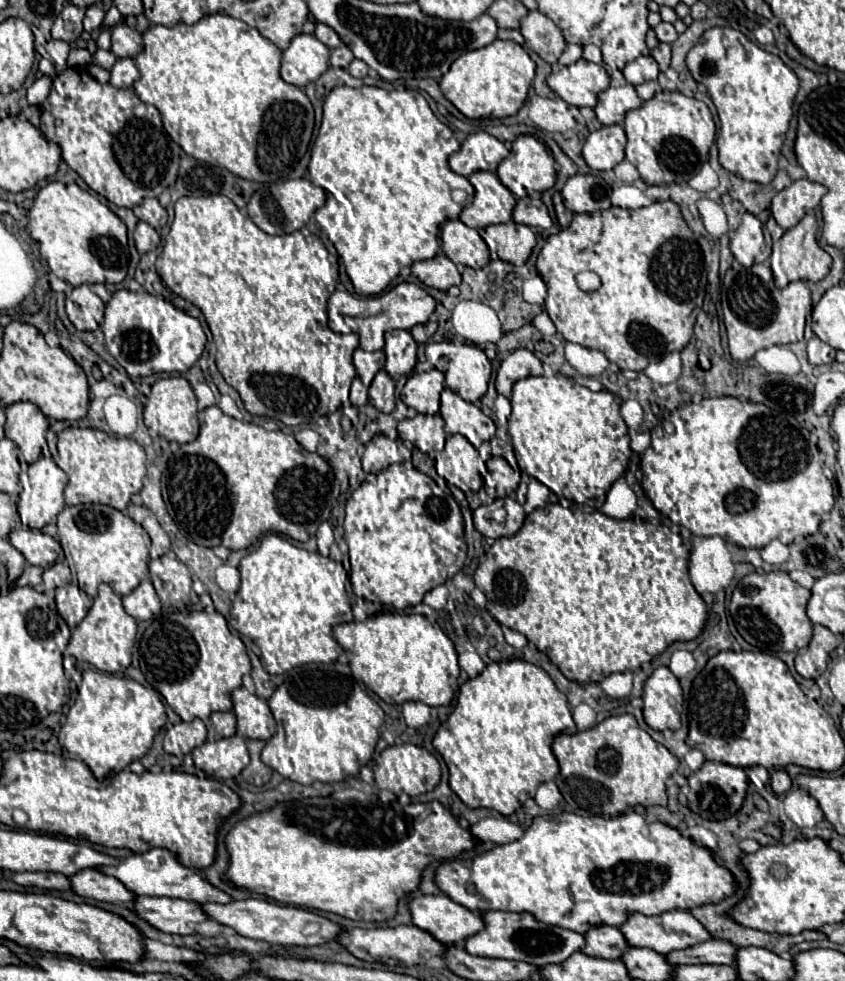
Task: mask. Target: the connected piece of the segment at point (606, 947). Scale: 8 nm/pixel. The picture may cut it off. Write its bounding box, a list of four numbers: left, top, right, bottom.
[580,926,628,960]

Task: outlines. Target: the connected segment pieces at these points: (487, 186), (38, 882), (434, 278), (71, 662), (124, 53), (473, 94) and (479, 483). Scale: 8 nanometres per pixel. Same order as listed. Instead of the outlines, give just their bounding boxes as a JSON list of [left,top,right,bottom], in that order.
[[460,172,516,228],[8,872,70,890],[412,254,460,292],[63,657,82,685],[112,24,142,58],[440,40,536,118],[435,434,484,493]]

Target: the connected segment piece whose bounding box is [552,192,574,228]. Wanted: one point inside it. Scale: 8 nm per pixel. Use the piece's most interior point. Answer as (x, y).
(564, 216)

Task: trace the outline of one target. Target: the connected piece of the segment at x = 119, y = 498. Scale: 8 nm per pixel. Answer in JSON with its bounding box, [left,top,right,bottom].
[56,428,146,512]

